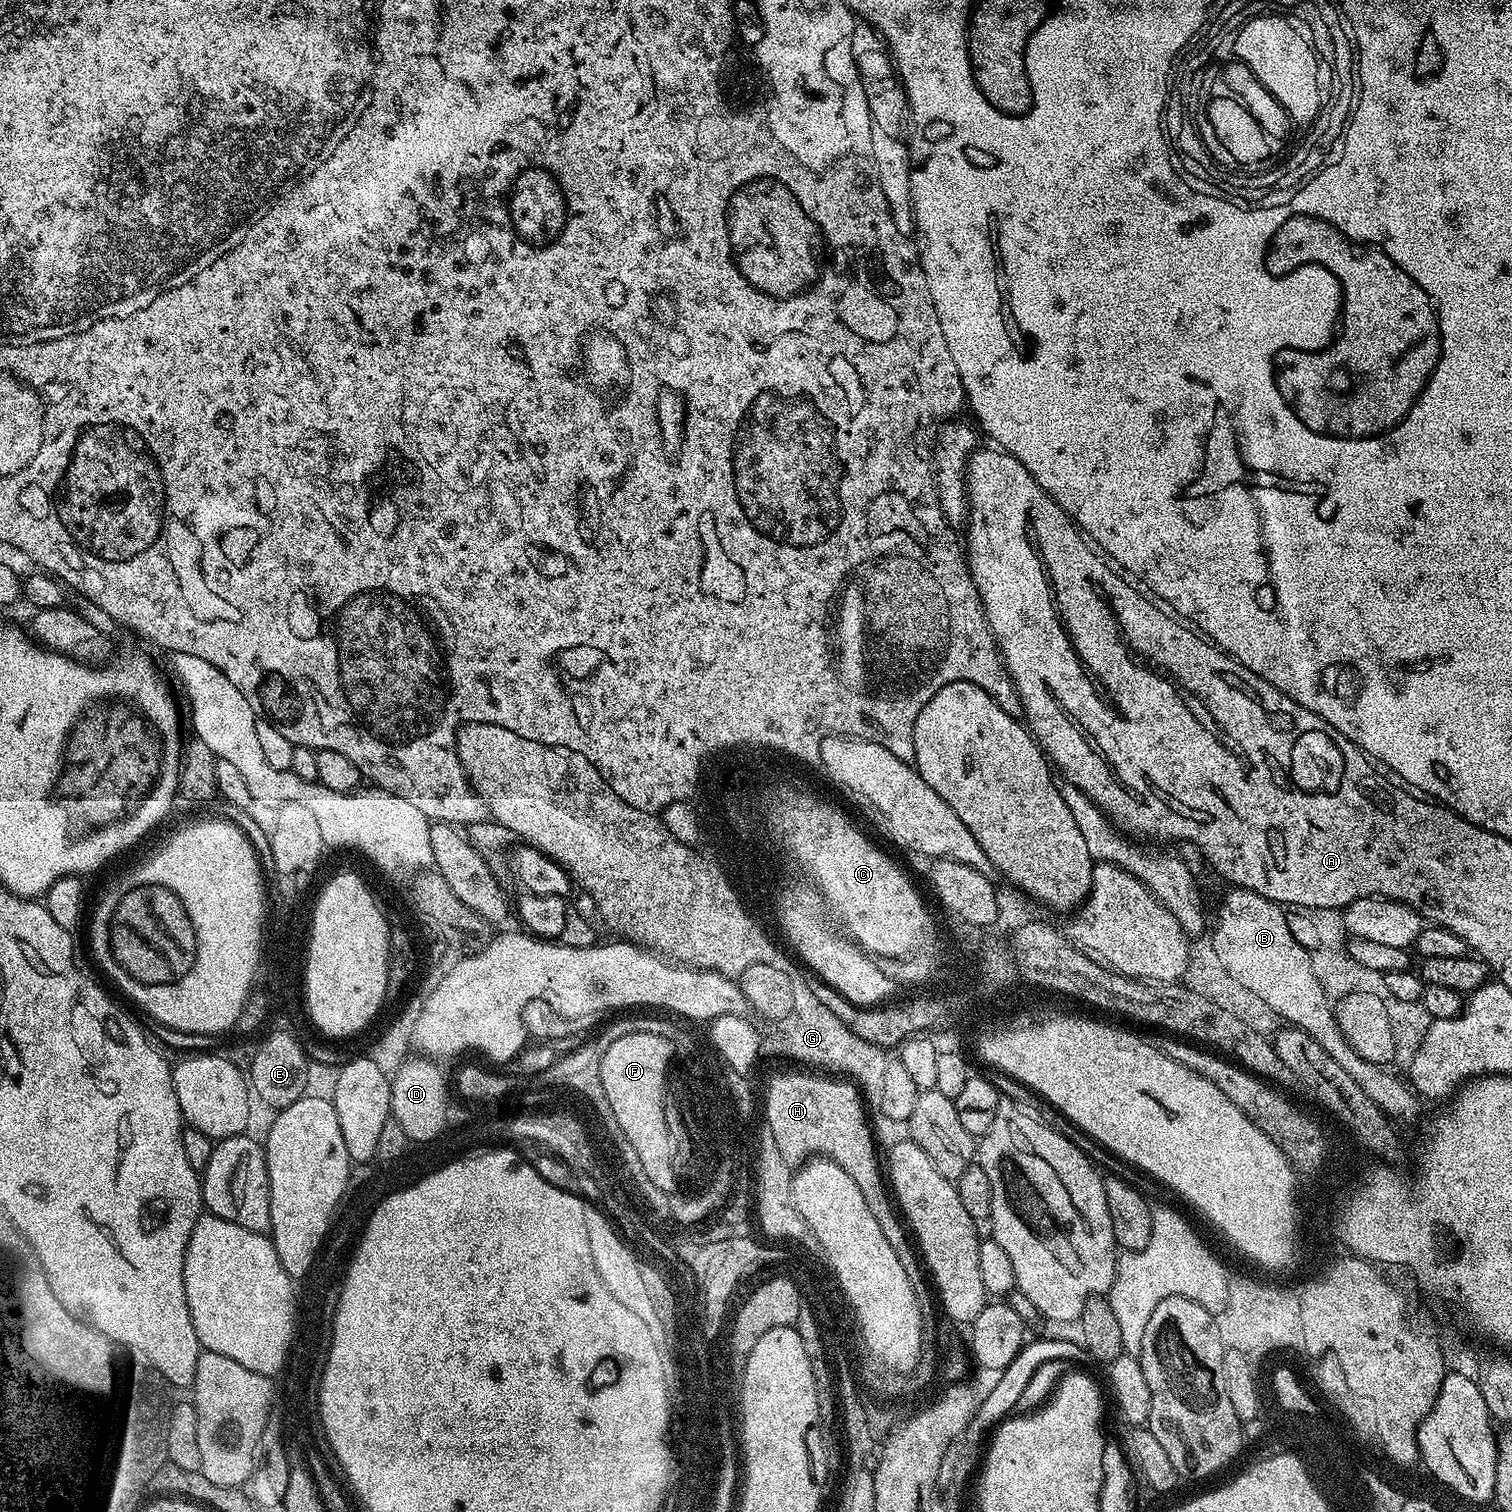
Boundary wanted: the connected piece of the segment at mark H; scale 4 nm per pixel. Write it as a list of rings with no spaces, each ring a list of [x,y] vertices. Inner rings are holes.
[[[790,1074],[782,1076],[769,1082],[768,1089],[764,1092],[764,1117],[763,1123],[770,1126],[770,1134],[774,1134],[774,1146],[778,1146],[778,1154],[782,1154],[782,1158],[791,1166],[799,1166],[809,1159],[813,1154],[823,1154],[827,1159],[833,1160],[838,1166],[842,1166],[842,1170],[846,1170],[846,1174],[850,1174],[850,1178],[854,1178],[854,1182],[858,1185],[858,1190],[862,1190],[862,1198],[866,1198],[866,1206],[870,1206],[870,1214],[874,1214],[874,1218],[878,1218],[878,1226],[882,1226],[882,1234],[888,1233],[890,1224],[901,1224],[901,1217],[898,1215],[897,1209],[894,1207],[893,1197],[890,1195],[889,1185],[886,1183],[885,1173],[882,1171],[882,1160],[876,1157],[876,1144],[872,1141],[872,1128],[868,1125],[868,1116],[864,1113],[866,1109],[865,1101],[862,1099],[862,1093],[855,1083],[849,1082],[844,1078],[825,1078],[820,1074]]]

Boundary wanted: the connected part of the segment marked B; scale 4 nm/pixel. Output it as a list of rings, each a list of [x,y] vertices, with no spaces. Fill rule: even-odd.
[[[1234,886],[1227,890],[1228,892],[1225,894],[1218,910],[1216,924],[1212,932],[1212,941],[1210,941],[1210,947],[1225,971],[1232,979],[1261,998],[1273,1015],[1277,1017],[1280,1015],[1286,1020],[1285,1023],[1306,1031],[1331,1056],[1336,1064],[1340,1064],[1340,1067],[1358,1083],[1363,1092],[1388,1117],[1395,1121],[1398,1119],[1404,1122],[1416,1119],[1419,1099],[1413,1089],[1403,1079],[1400,1081],[1394,1075],[1388,1073],[1385,1067],[1366,1062],[1353,1050],[1342,1034],[1339,1019],[1336,1014],[1333,1014],[1330,1006],[1332,1004],[1331,999],[1325,994],[1314,974],[1311,951],[1302,947],[1298,940],[1295,940],[1290,927],[1288,927],[1287,911],[1281,905],[1274,903],[1272,899],[1263,898],[1262,895],[1254,893],[1249,888]]]

